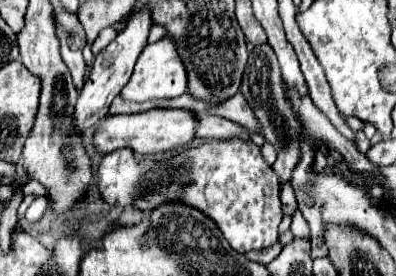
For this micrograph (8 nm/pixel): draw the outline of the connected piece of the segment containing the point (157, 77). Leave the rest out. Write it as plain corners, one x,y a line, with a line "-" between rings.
162,37
160,41
146,45
140,53
134,73
120,95
128,101
154,101
154,99
174,99
186,93
186,69
178,57
176,45
172,39

